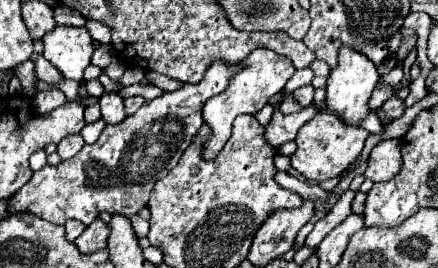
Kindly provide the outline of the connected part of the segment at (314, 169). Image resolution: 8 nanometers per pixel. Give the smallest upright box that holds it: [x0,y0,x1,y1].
[290,110,368,182]

